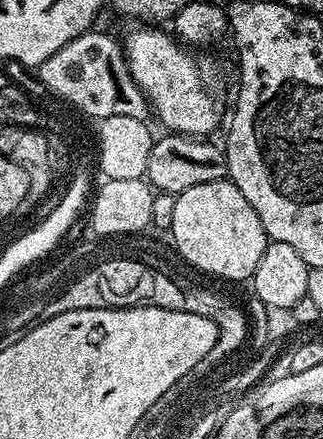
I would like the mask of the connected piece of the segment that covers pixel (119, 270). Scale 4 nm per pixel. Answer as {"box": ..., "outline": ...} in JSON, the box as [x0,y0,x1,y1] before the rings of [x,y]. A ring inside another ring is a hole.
{"box":[44,263,186,319],"outline":[[[107,263],[107,267],[99,267],[99,271],[91,271],[83,283],[71,287],[71,291],[59,302],[51,303],[44,319],[52,319],[66,311],[102,307],[160,307],[170,311],[185,311],[185,297],[186,290],[157,269],[147,271],[147,267],[139,267],[139,263]]]}

